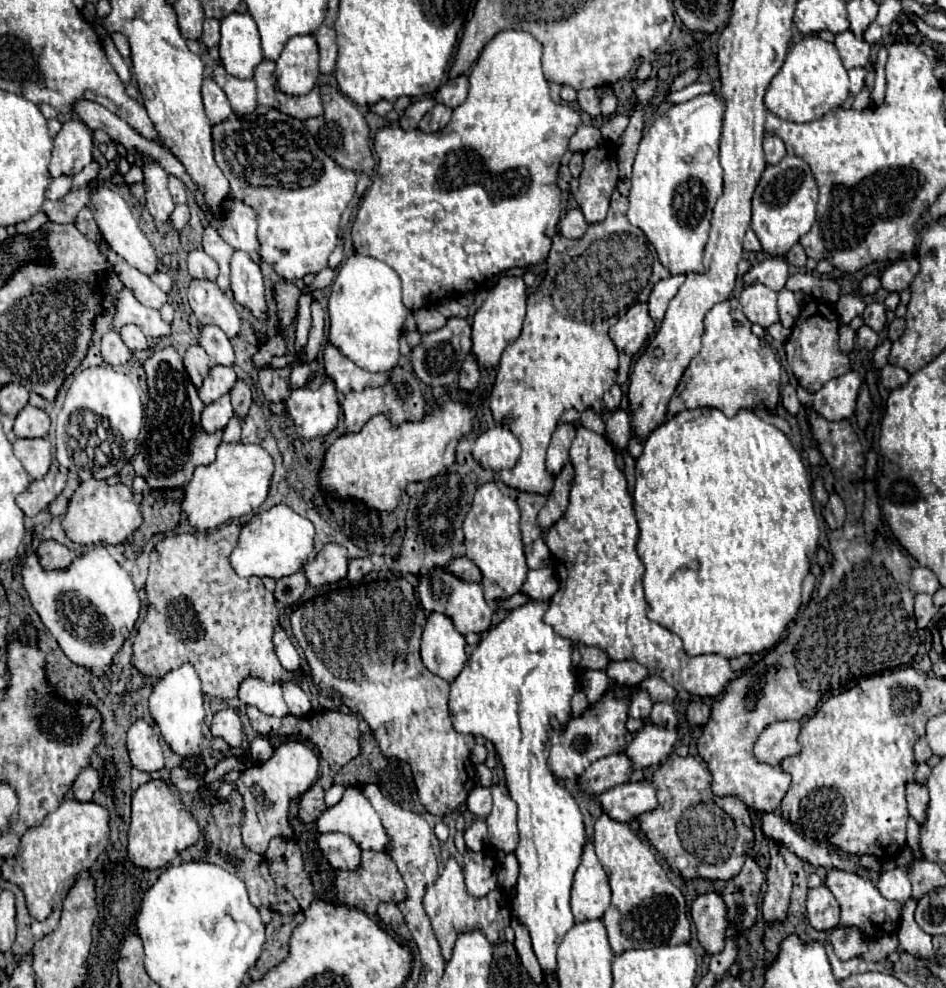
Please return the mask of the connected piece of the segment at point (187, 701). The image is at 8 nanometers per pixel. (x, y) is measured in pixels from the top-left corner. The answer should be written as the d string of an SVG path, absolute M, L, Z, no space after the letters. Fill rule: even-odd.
M183 664L177 670L171 670L167 676L163 676L159 680L159 684L153 688L153 694L149 696L149 712L155 720L155 724L159 726L163 740L169 744L169 748L179 754L181 758L195 758L191 760L191 776L199 782L199 788L195 792L195 802L201 806L207 804L221 804L221 802L229 802L227 798L217 796L217 792L213 792L211 784L203 782L203 774L207 772L207 766L199 760L199 746L201 746L201 726L205 720L205 708L203 708L203 692L201 692L201 684L197 678L197 672L193 670L193 666Z

